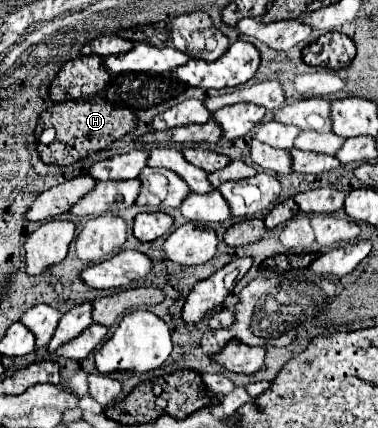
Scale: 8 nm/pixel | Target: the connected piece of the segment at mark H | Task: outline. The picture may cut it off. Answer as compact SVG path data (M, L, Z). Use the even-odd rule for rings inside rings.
M92 97L92 99L66 101L66 103L52 105L48 111L42 113L36 133L50 127L56 129L56 139L50 145L38 145L40 159L50 165L70 165L80 159L86 159L88 155L96 151L106 149L112 141L134 131L136 117L134 117L134 111L128 107L114 107L100 97Z

